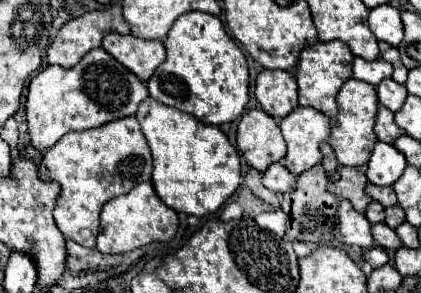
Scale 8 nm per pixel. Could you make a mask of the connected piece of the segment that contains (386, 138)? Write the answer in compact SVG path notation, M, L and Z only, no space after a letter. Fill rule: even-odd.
M379 106L379 114L377 114L377 124L375 124L375 136L381 142L393 144L395 138L403 136L403 130L399 130L395 126L395 114L391 110L387 110L385 106Z

